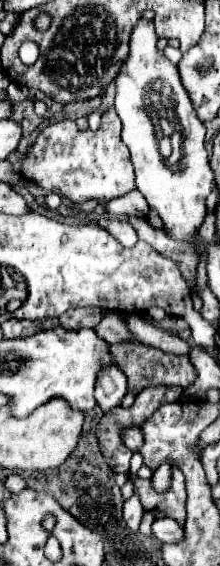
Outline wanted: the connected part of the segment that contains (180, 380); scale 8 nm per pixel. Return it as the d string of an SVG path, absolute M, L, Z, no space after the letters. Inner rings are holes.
M138 341L124 343L124 345L112 345L110 355L112 355L112 361L120 367L120 371L128 377L128 391L132 393L140 393L146 387L160 387L160 385L188 387L196 381L196 369L190 365L190 359L186 359L186 355L168 355L160 349L154 349Z

